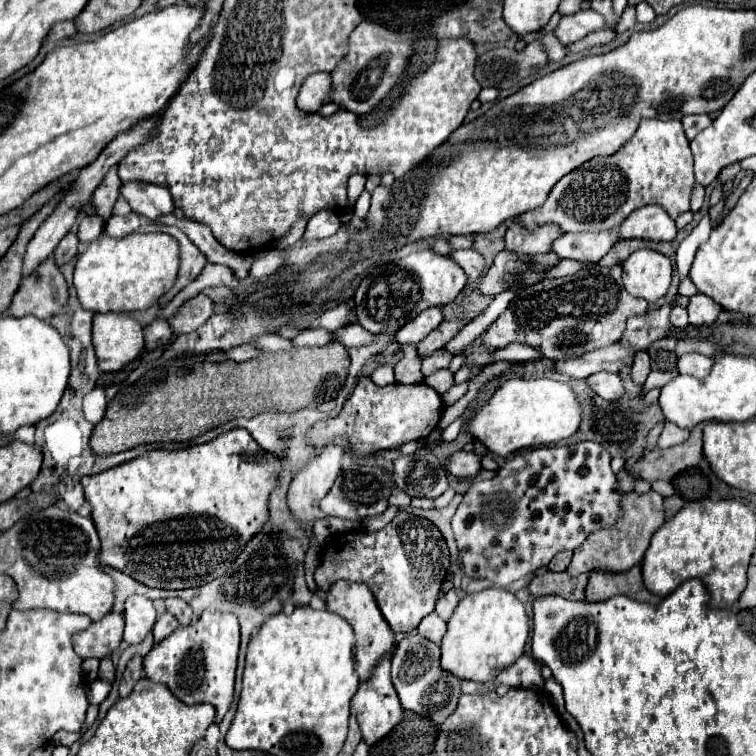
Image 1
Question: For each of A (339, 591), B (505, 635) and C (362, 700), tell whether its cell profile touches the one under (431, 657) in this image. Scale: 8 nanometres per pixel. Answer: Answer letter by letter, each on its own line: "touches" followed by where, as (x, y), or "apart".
A: touches (394, 645)
B: touches (446, 670)
C: touches (393, 684)

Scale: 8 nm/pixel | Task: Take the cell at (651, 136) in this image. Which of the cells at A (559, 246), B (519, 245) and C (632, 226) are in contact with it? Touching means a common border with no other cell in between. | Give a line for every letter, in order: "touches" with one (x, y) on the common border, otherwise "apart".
A: touches (590, 231)
B: touches (538, 227)
C: touches (645, 206)

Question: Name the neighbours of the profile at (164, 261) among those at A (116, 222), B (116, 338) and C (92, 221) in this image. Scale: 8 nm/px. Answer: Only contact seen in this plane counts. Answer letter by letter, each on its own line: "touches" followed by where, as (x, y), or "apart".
A: touches (119, 237)
B: touches (113, 311)
C: touches (93, 240)

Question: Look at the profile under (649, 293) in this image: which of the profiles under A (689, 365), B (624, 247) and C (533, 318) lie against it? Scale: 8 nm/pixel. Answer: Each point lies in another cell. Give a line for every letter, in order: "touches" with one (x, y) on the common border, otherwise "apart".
A: apart
B: touches (633, 252)
C: touches (626, 289)

